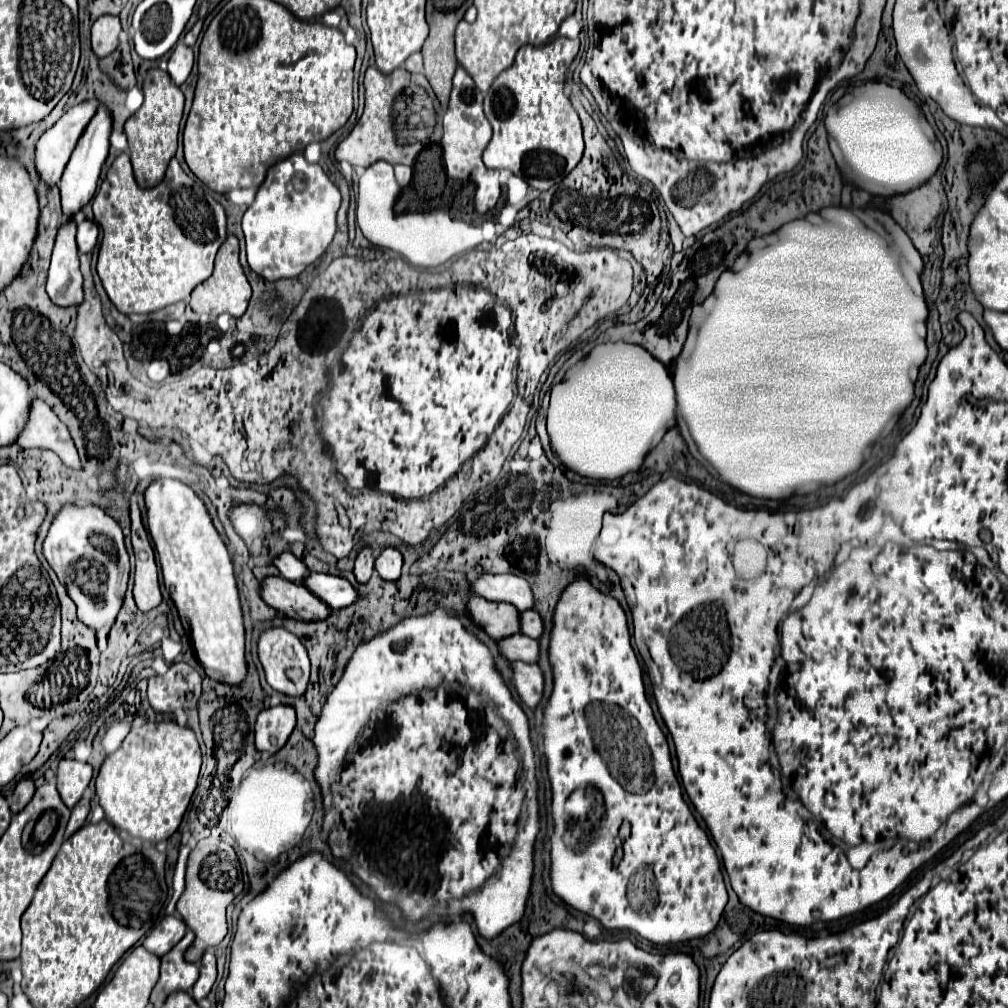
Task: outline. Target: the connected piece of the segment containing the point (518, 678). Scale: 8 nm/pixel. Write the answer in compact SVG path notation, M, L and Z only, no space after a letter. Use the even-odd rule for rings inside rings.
M515 661L511 663L511 679L513 687L519 693L521 701L531 709L541 701L543 695L543 673L537 665Z

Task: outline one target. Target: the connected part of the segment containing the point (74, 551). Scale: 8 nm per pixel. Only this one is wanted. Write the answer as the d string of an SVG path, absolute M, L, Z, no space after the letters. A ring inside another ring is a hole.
M67 503L51 521L43 555L75 601L79 619L97 631L97 639L107 639L129 579L129 555L119 523L97 505ZM95 587L101 587L101 593L95 593Z

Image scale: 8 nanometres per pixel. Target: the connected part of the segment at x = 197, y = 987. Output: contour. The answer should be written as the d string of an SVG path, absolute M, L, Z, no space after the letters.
M213 949L205 951L205 955L203 955L203 959L199 963L199 971L201 971L201 975L199 975L197 983L191 989L195 1001L201 1001L203 997L207 997L211 987L213 987L213 983L215 983L215 979L217 979L217 967L215 967L215 953L213 953Z

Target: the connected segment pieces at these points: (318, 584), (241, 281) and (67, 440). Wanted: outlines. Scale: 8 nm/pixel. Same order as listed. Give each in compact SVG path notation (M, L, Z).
M311 573L311 577L307 577L303 585L307 585L313 593L317 593L319 599L327 601L331 609L343 609L359 601L357 589L345 577L337 577L329 573Z
M229 235L217 253L213 275L193 289L189 305L199 315L201 313L209 313L209 315L229 313L231 317L241 317L247 309L249 299L251 299L251 285L243 273L243 267L239 265L239 241L235 235Z
M35 399L31 407L31 417L23 429L23 435L17 441L21 447L39 447L39 449L51 449L55 451L61 461L71 469L83 469L83 463L79 459L77 447L71 439L71 433L63 421L53 413L53 409L41 401Z

